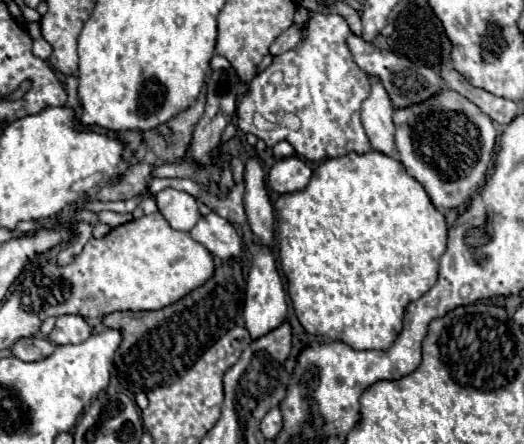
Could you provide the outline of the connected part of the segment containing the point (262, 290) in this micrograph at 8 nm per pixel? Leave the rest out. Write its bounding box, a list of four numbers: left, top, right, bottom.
[244,242,286,338]

